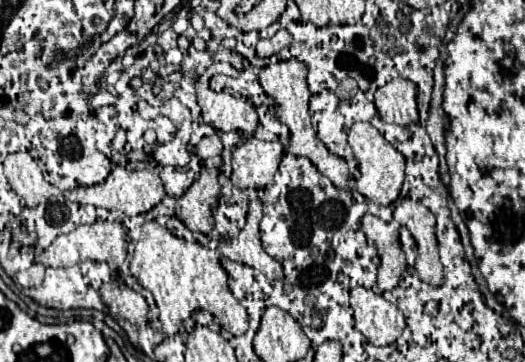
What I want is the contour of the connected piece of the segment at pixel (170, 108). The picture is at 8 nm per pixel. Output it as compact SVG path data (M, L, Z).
M174 99L166 101L158 108L158 113L159 111L160 114L168 117L176 126L180 126L191 121L190 110L186 107L182 108L182 105Z

